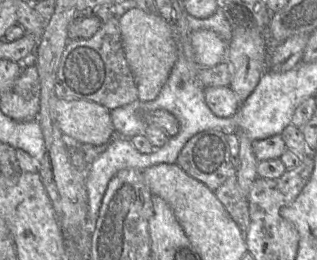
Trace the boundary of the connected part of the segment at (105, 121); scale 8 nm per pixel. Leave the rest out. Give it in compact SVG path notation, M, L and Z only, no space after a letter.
M58 99L55 119L67 140L80 145L105 145L116 135L110 110L92 101Z

